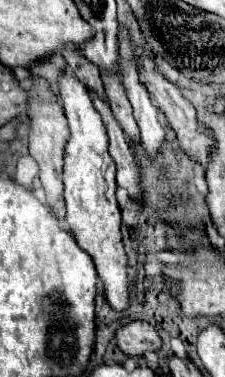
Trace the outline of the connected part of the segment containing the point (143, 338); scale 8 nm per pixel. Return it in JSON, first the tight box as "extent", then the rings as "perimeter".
{"extent":[115,322,161,356],"perimeter":[[[127,322],[117,328],[115,340],[121,352],[129,356],[141,356],[147,350],[155,352],[161,348],[161,338],[149,322]]]}

